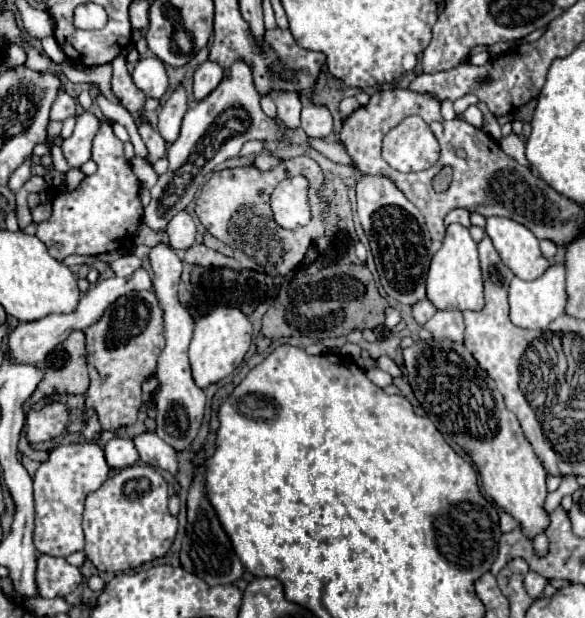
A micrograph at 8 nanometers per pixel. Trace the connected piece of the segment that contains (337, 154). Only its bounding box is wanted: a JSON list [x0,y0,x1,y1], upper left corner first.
[308,137,356,169]

